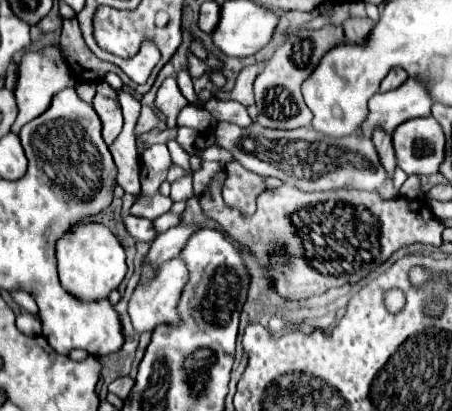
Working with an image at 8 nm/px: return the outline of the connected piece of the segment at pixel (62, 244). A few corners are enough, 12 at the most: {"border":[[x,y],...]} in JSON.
{"border":[[103,223],[57,239],[65,291],[107,297],[127,273],[125,251]]}

